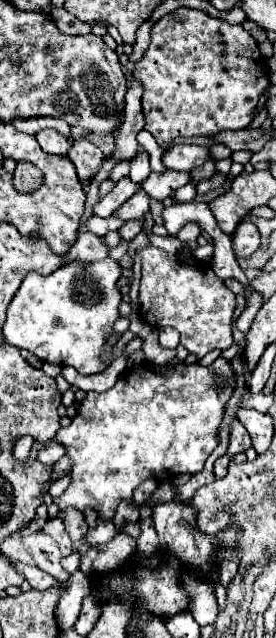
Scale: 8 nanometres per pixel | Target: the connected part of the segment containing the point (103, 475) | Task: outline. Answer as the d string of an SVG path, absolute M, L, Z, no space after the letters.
M219 356L211 366L187 364L179 358L173 358L167 364L151 364L143 362L135 368L125 370L117 384L107 392L87 392L87 398L79 406L79 414L67 428L61 428L55 434L55 442L67 448L67 456L73 460L71 484L53 502L59 510L73 506L83 510L91 506L97 510L99 518L111 520L121 500L131 500L133 490L145 480L163 482L165 476L177 474L197 474L203 470L209 454L219 446L219 428L225 416L225 406L235 390L235 374L233 366L227 358Z

